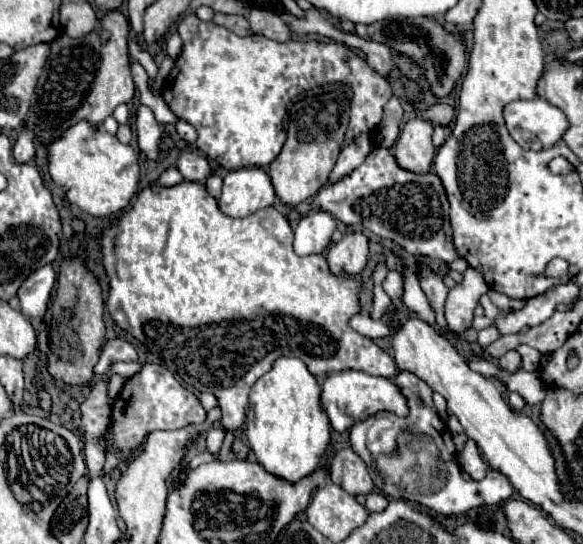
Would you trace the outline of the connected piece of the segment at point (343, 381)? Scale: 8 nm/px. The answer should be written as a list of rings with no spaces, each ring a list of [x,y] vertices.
[[[341,371],[341,373],[331,373],[321,387],[321,405],[331,421],[331,427],[335,431],[347,431],[351,429],[353,423],[359,419],[373,415],[377,411],[393,411],[397,415],[407,415],[407,405],[405,397],[401,395],[399,387],[383,377],[373,377],[363,371]]]

